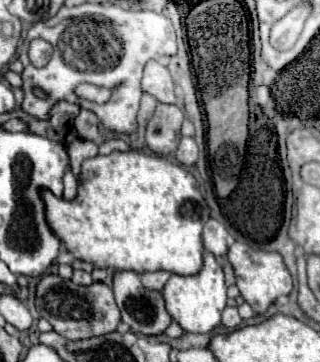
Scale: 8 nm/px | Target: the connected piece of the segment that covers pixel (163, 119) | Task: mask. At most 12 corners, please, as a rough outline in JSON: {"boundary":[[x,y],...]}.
{"boundary":[[158,104],[146,126],[146,146],[174,154],[184,112]]}

